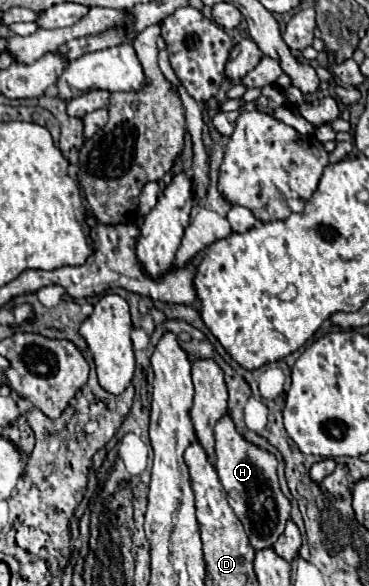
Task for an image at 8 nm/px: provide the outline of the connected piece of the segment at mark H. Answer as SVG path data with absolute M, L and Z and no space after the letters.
M224 413L218 425L214 425L214 441L216 441L214 465L218 471L220 483L228 493L230 507L234 509L234 513L238 515L238 519L242 521L248 533L250 545L254 549L272 547L276 539L280 537L280 533L284 533L284 525L290 519L290 501L284 497L278 485L278 475L276 475L278 459L272 453L248 443L236 431L236 425L230 413Z

